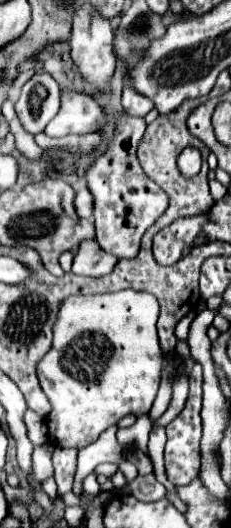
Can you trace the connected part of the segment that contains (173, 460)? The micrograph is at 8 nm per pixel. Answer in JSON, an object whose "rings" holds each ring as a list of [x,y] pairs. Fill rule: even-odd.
{"rings":[[[194,371],[194,379],[190,381],[190,395],[180,411],[180,415],[166,427],[166,475],[174,485],[188,485],[198,475],[198,447],[202,437],[202,419],[200,419],[200,407],[202,407],[202,371]]]}

